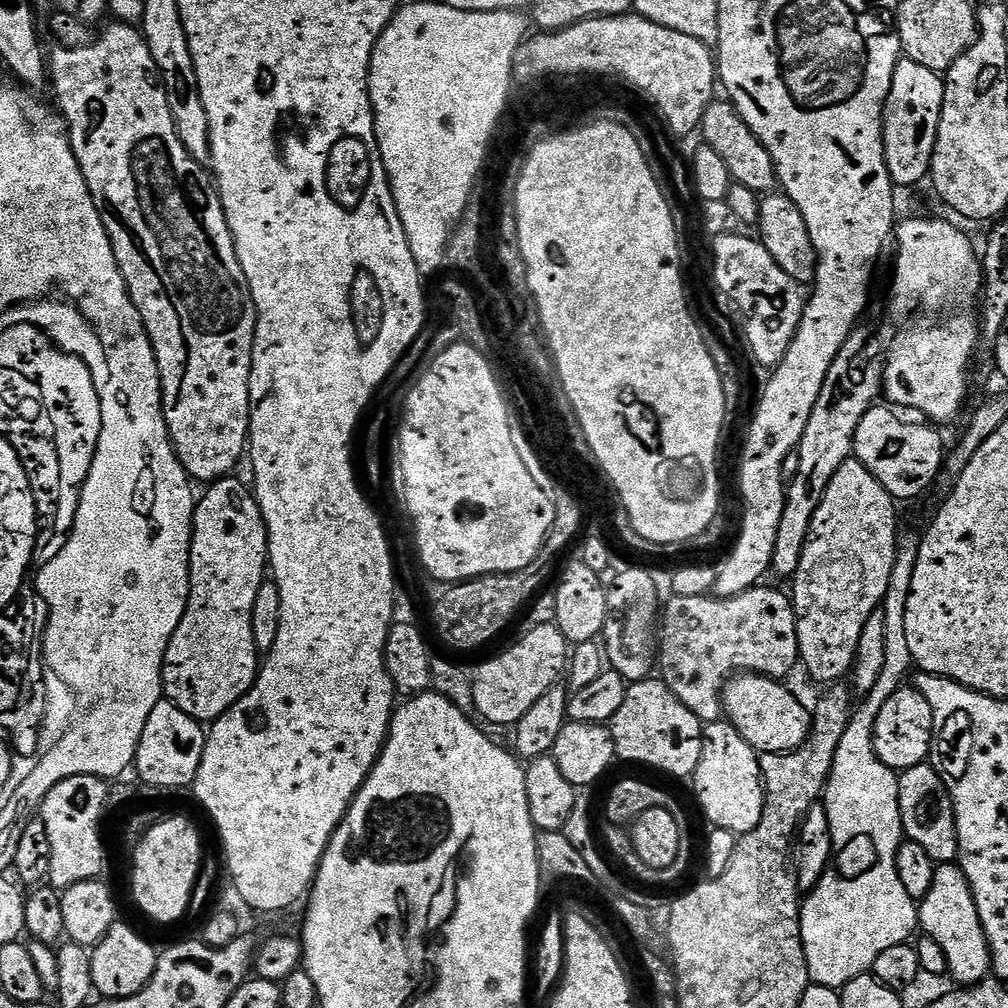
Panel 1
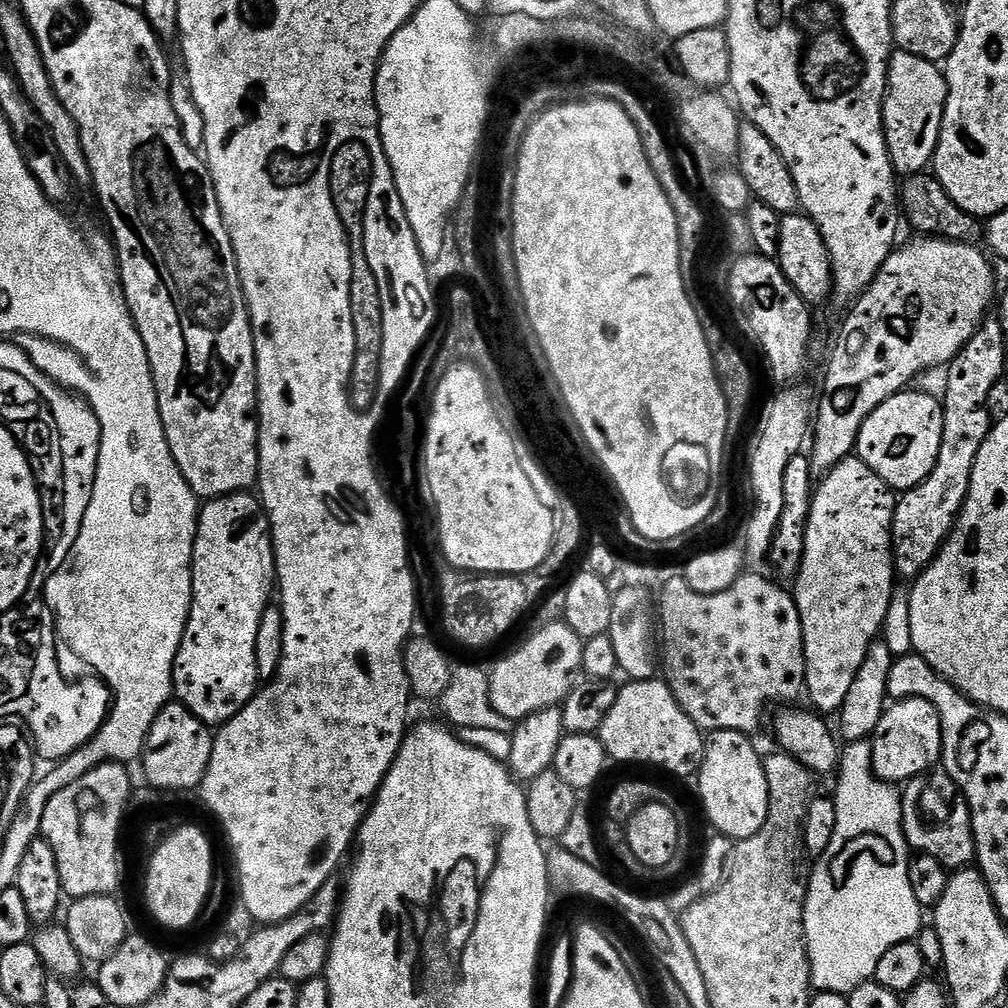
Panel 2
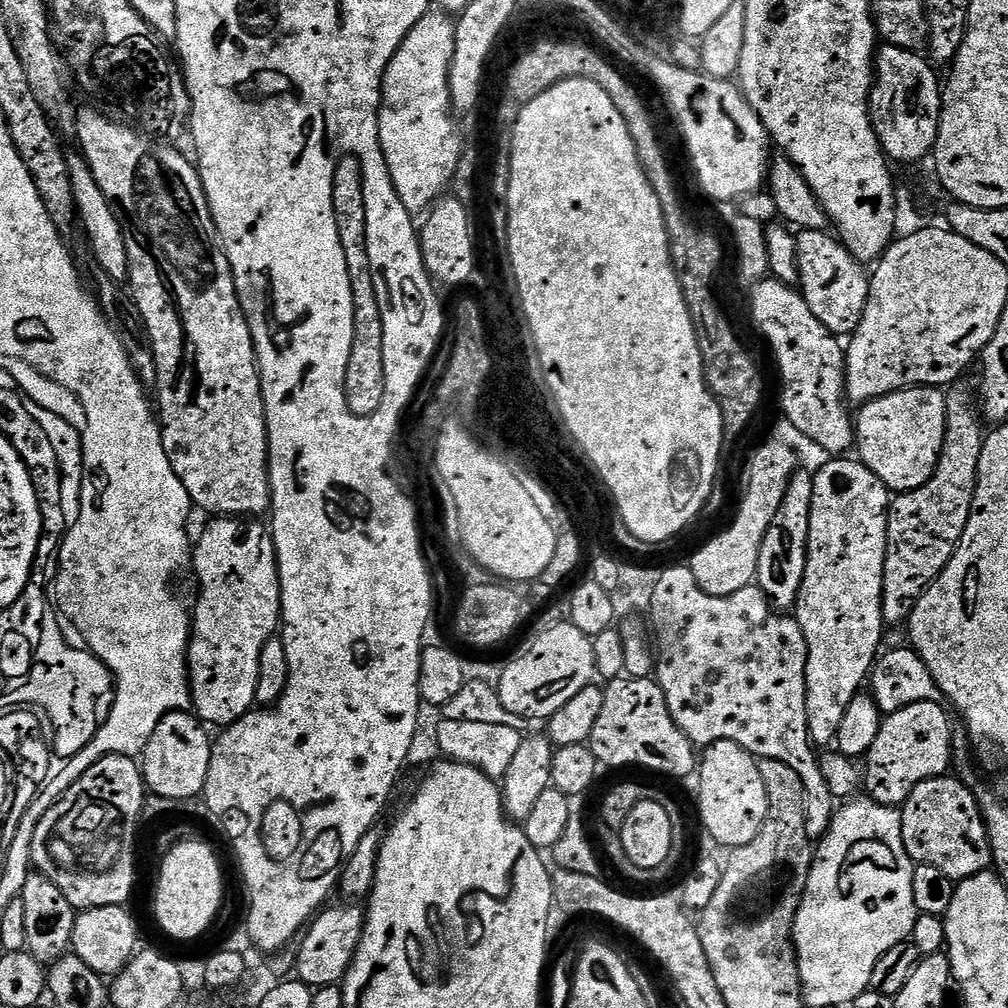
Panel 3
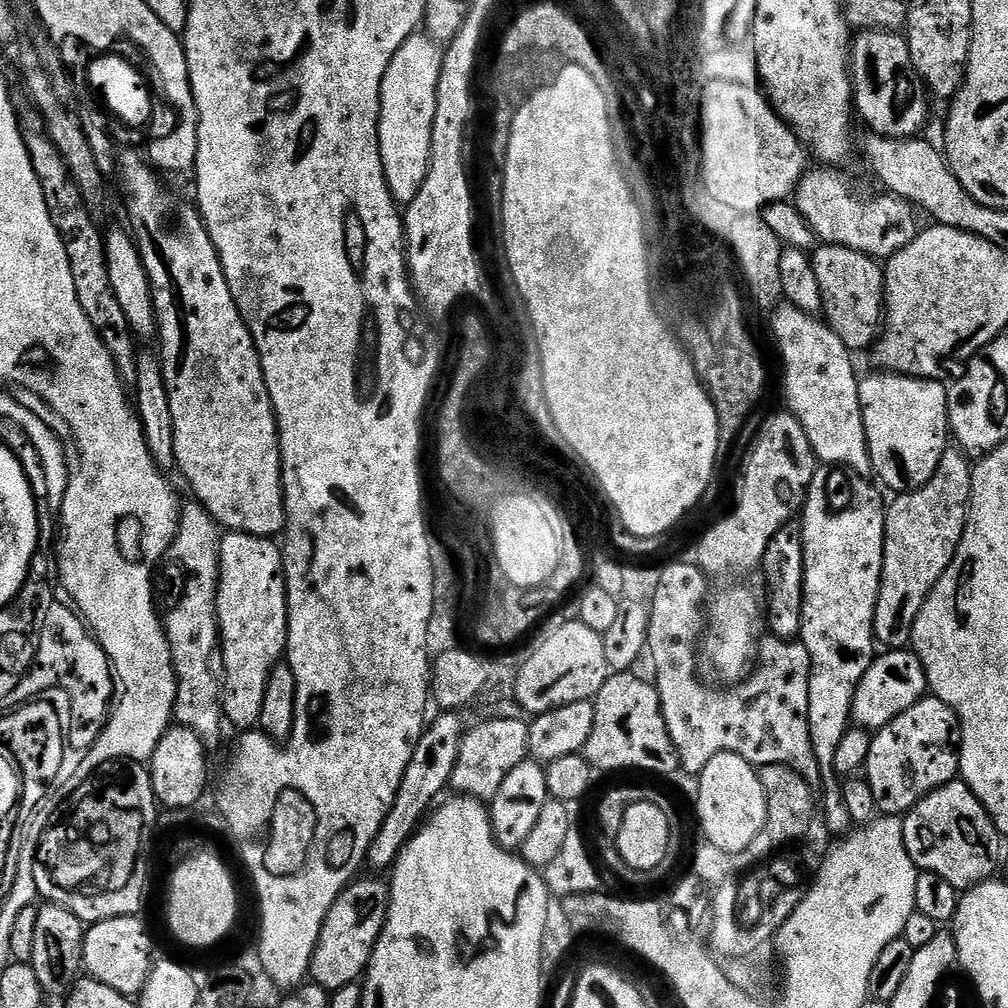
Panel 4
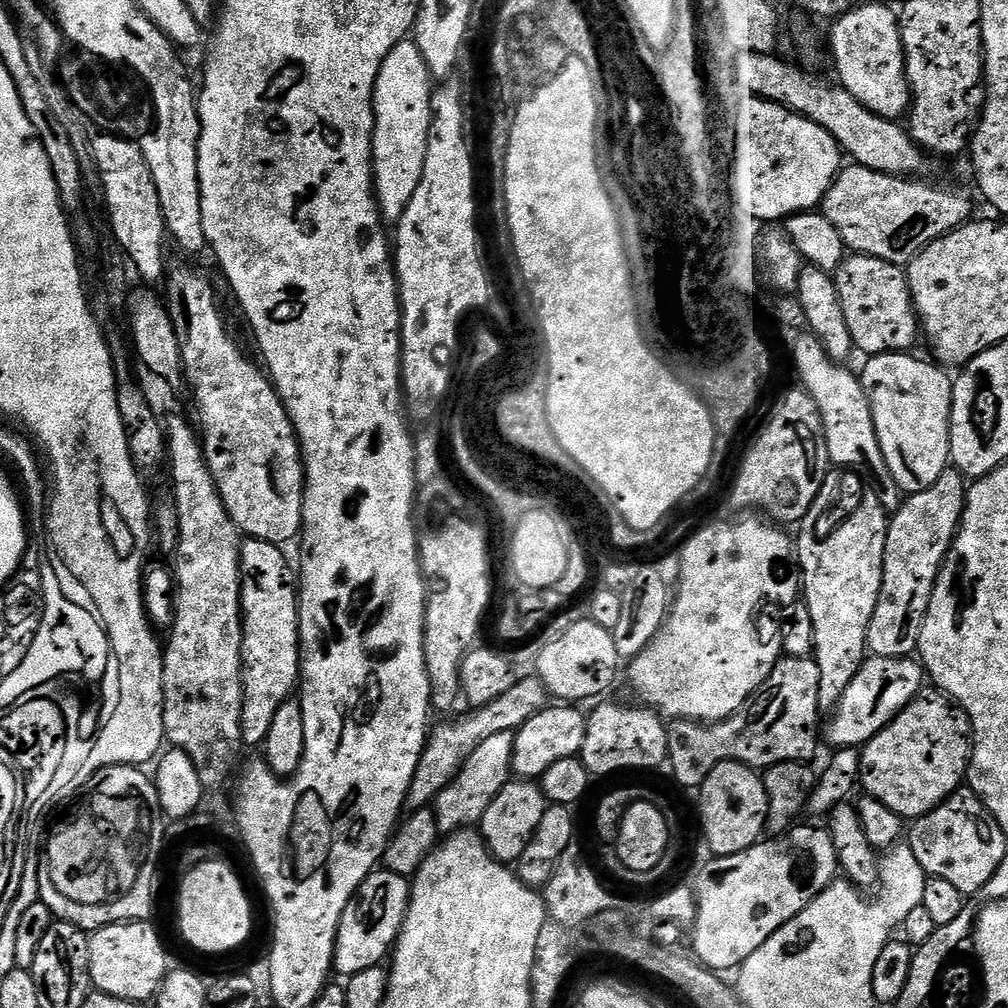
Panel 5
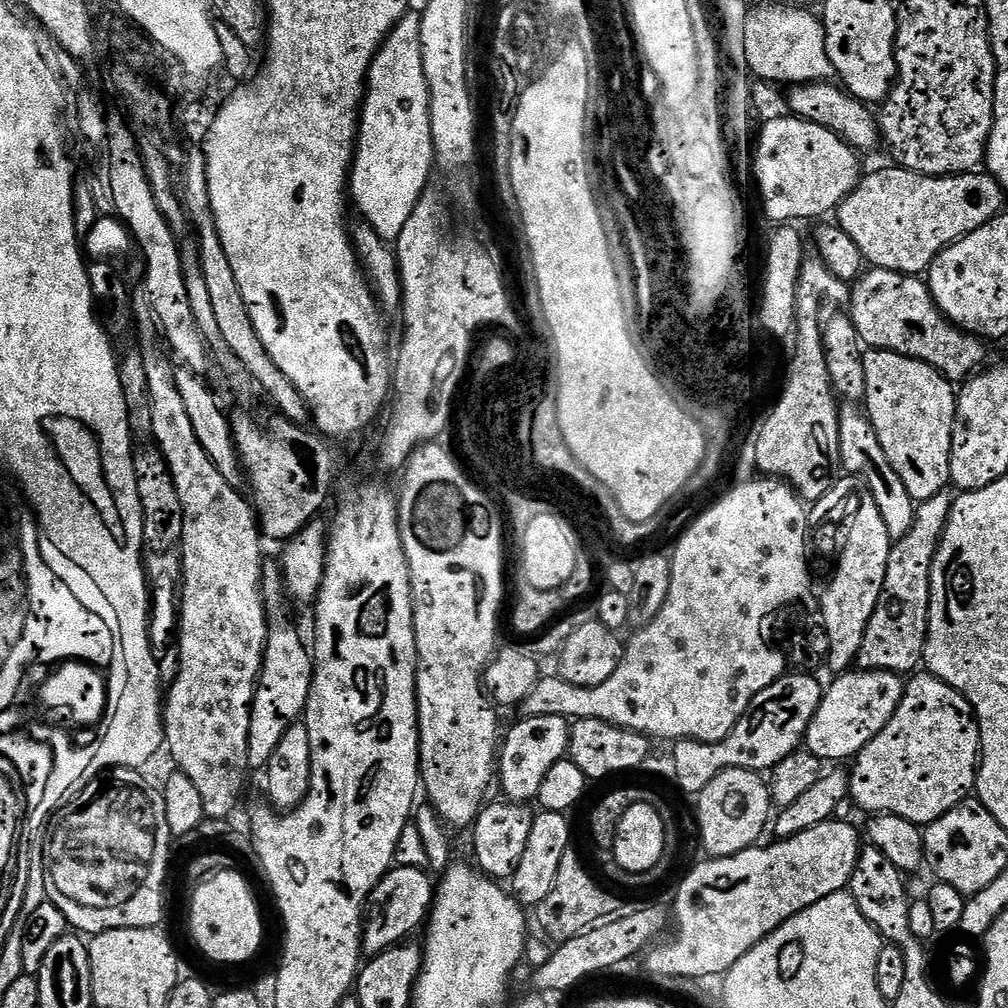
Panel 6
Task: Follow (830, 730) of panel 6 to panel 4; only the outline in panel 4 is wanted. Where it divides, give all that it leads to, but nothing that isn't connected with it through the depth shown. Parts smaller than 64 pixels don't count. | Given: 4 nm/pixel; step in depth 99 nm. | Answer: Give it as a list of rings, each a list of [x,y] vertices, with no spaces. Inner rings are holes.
[[[888,650],[877,655],[866,670],[852,703],[852,720],[865,730],[879,730],[898,714],[910,710],[928,692],[928,679],[922,662],[911,650]]]

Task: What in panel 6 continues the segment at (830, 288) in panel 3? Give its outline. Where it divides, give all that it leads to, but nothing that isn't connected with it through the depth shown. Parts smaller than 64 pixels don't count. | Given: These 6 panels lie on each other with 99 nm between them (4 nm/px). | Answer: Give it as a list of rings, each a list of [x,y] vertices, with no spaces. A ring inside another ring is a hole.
[[[869,267],[851,285],[851,300],[852,321],[861,342],[869,349],[902,354],[926,362],[938,369],[949,382],[969,379],[985,363],[985,341],[962,331],[957,324],[951,324],[940,313],[927,283],[920,276],[907,276],[894,270]]]

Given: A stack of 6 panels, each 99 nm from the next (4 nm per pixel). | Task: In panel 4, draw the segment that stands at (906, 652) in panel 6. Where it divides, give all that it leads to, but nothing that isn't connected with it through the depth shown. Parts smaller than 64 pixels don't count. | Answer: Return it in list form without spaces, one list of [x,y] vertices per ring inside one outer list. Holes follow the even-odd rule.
[[[950,446],[930,482],[915,492],[899,493],[896,501],[887,505],[882,578],[874,614],[877,645],[888,650],[904,650],[911,645],[914,622],[962,542],[972,497],[973,467],[973,461],[959,447]]]

